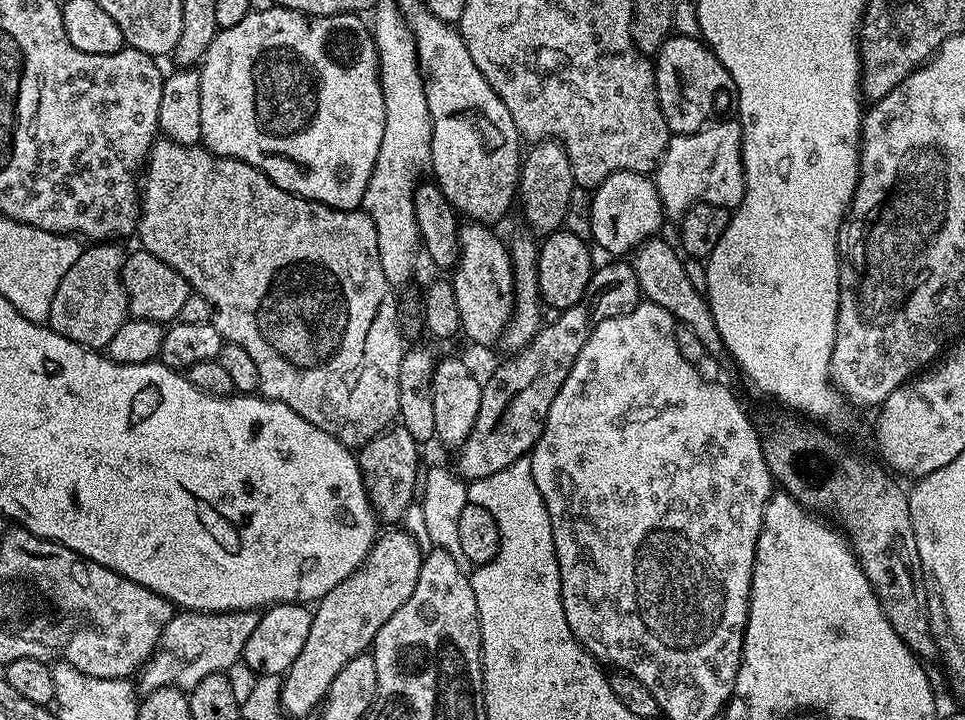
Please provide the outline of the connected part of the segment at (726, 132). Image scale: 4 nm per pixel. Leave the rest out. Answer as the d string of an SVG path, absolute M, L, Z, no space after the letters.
M720 118L709 122L697 132L673 135L654 169L658 198L669 221L679 221L693 204L709 204L735 210L744 197L744 163L740 121Z

